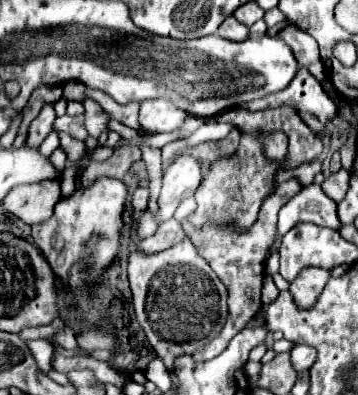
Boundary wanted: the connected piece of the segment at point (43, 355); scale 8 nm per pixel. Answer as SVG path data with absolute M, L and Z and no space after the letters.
M46 339L32 340L26 343L30 348L39 370L47 373L51 369L51 359L54 354L51 344Z

